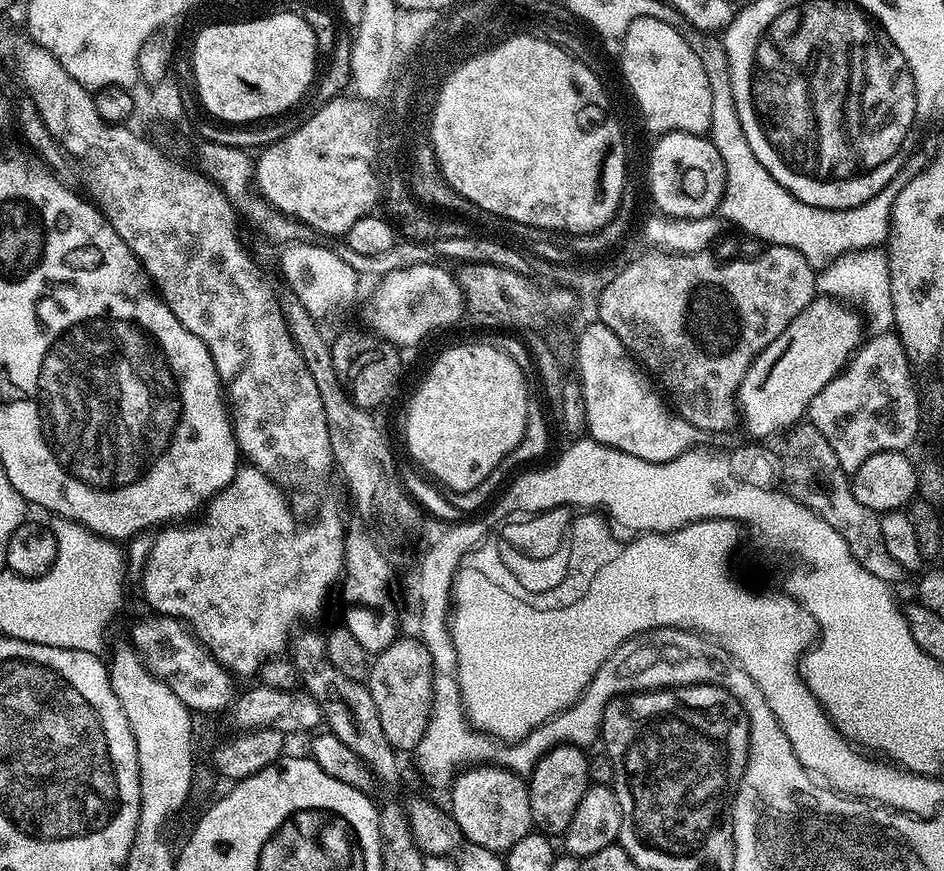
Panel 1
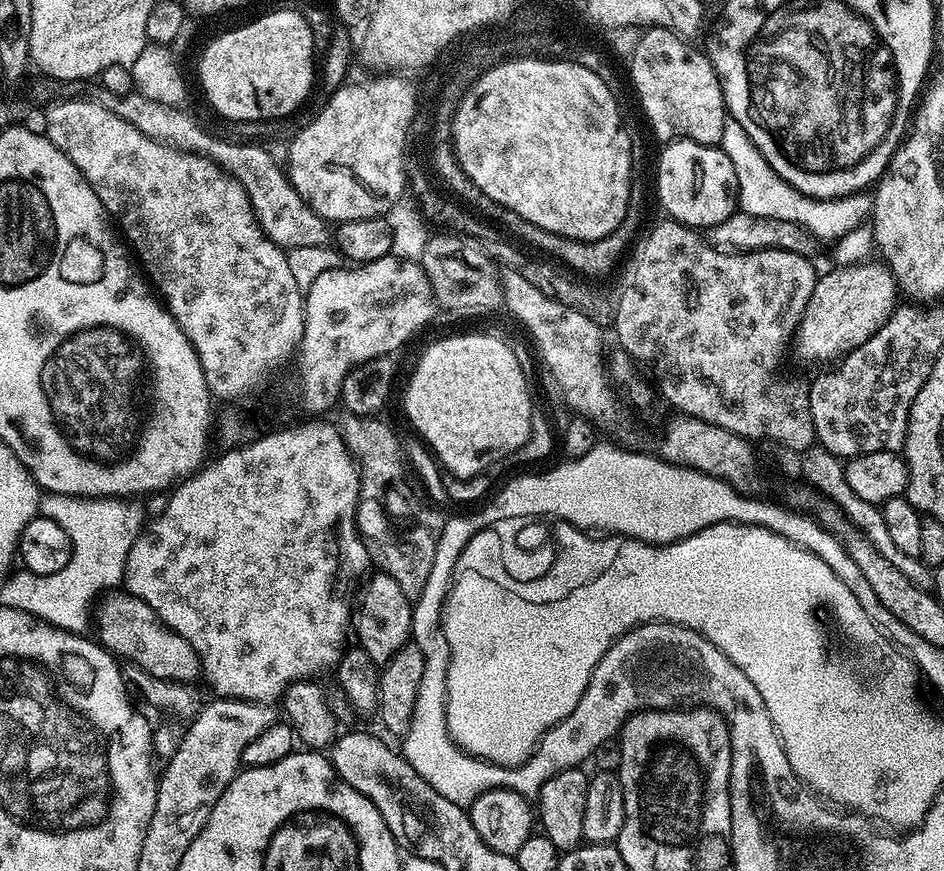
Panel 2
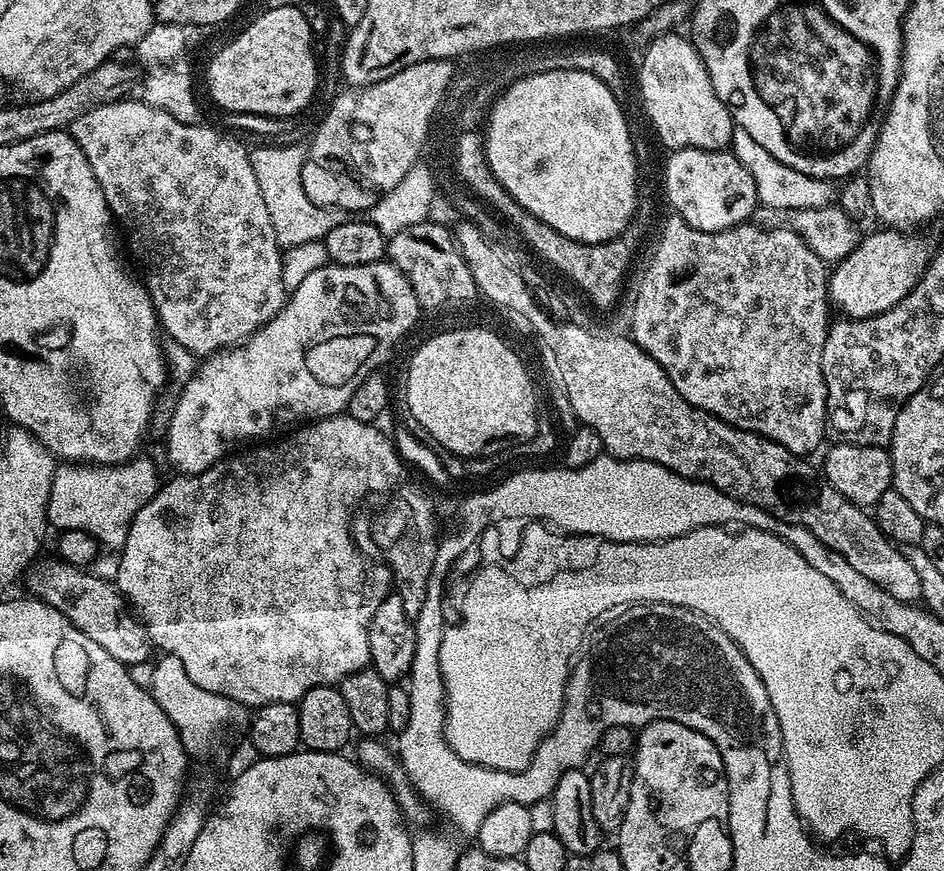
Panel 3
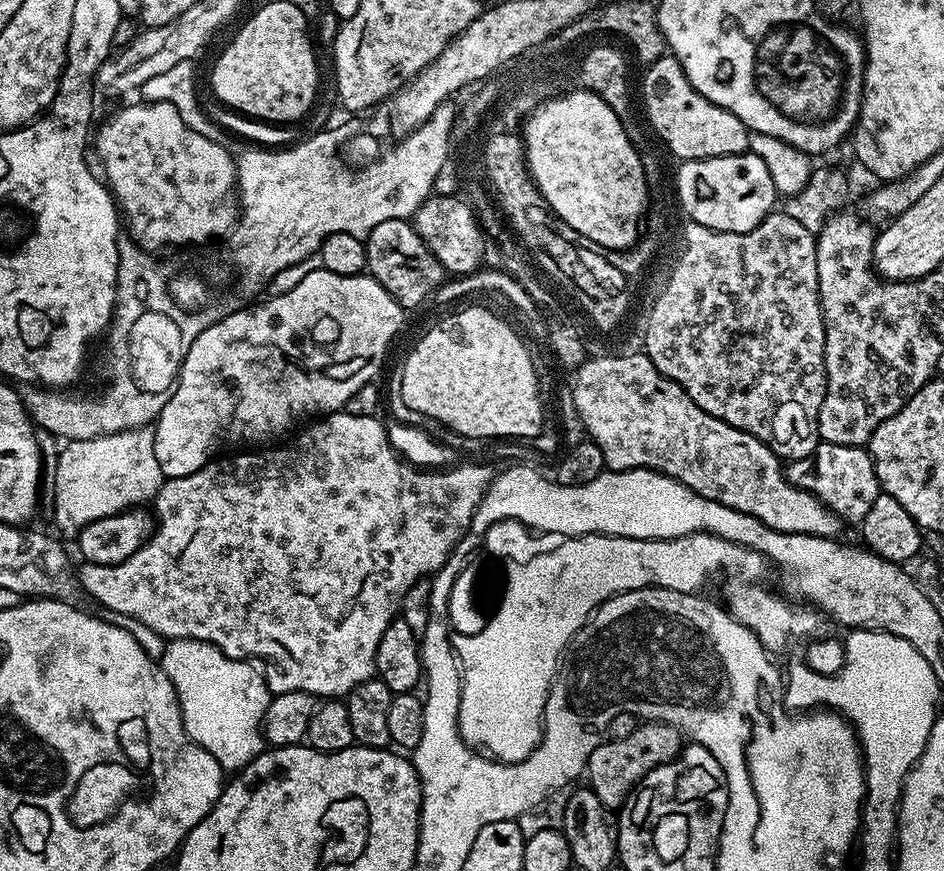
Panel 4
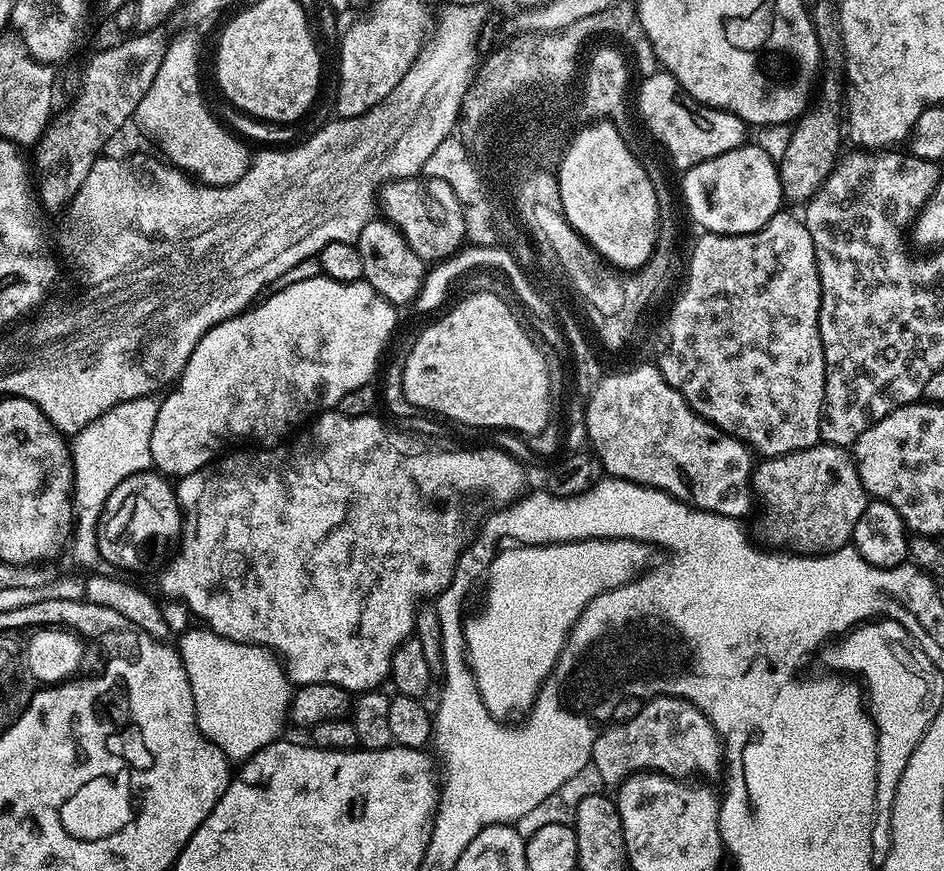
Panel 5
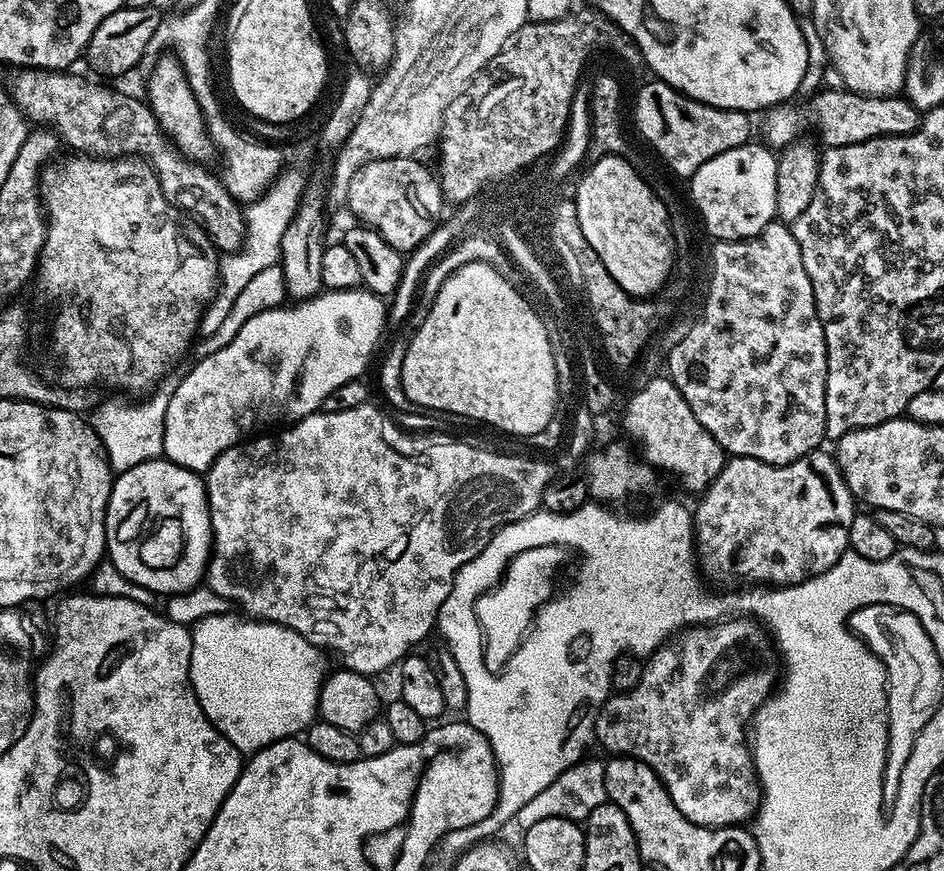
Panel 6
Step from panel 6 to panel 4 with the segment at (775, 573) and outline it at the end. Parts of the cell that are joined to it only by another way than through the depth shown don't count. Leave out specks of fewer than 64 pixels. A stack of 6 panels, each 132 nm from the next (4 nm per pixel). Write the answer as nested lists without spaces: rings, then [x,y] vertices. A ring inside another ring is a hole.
[[[821,442],[806,458],[791,461],[787,465],[786,475],[791,484],[814,494],[826,507],[832,509],[834,514],[838,514],[841,520],[852,526],[859,525],[860,521],[866,518],[874,498],[878,498],[881,493],[872,456],[868,453],[867,447],[855,444],[825,444]]]

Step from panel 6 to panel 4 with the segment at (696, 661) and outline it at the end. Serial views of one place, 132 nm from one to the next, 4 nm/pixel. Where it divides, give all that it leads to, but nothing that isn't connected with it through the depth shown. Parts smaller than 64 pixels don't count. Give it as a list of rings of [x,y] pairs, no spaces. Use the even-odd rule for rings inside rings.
[[[644,722],[627,738],[605,739],[603,743],[597,743],[594,754],[588,756],[586,784],[594,794],[598,794],[598,802],[613,810],[620,810],[647,772],[679,756],[682,733],[679,728],[674,728],[670,724]]]

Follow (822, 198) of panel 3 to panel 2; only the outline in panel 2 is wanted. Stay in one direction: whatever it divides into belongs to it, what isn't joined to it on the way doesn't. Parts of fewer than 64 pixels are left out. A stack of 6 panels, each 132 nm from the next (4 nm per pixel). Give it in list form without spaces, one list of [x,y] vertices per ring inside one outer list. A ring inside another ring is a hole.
[[[731,118],[725,119],[722,138],[719,145],[734,162],[734,174],[736,175],[736,194],[738,197],[739,211],[760,215],[762,218],[784,219],[800,225],[819,241],[834,242],[842,238],[859,224],[865,223],[872,210],[872,196],[864,192],[854,192],[850,196],[841,196],[830,200],[818,200],[814,196],[803,196],[790,182],[786,182],[778,173],[772,169],[770,162],[750,142],[746,130],[738,126],[738,122]]]

